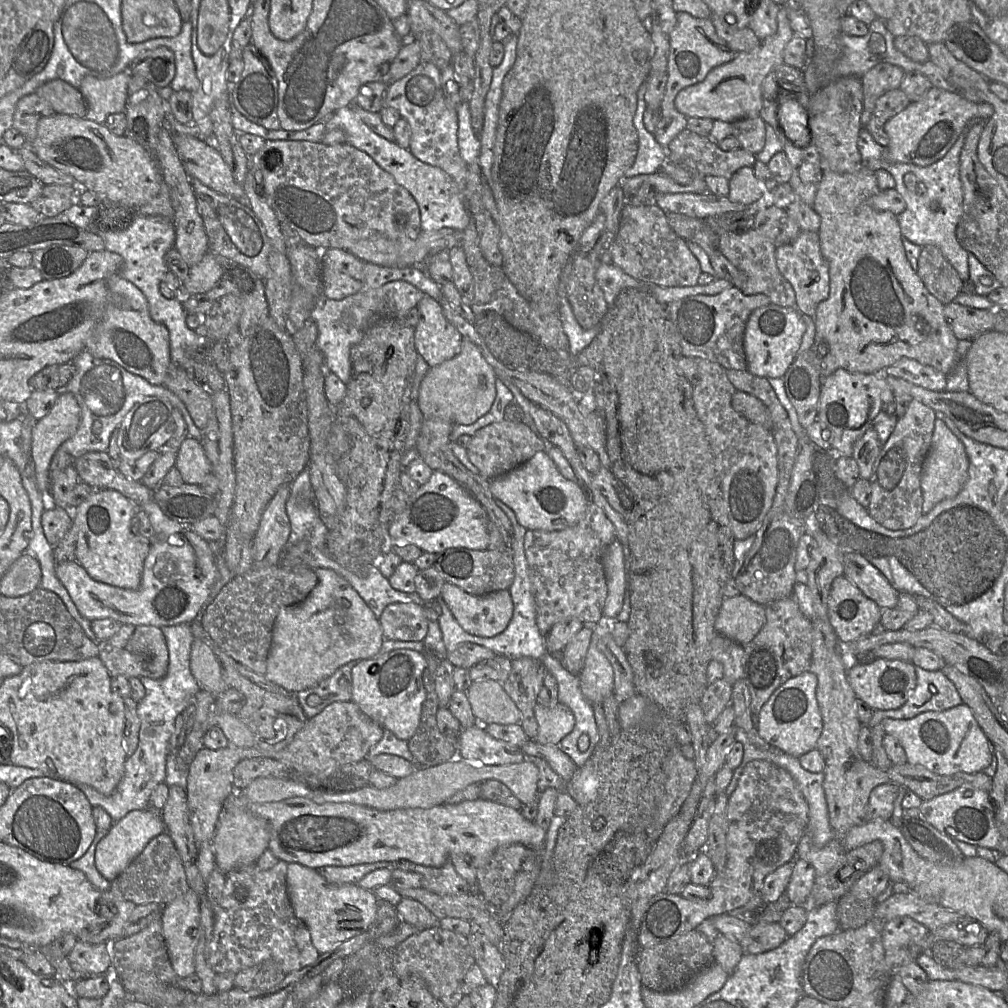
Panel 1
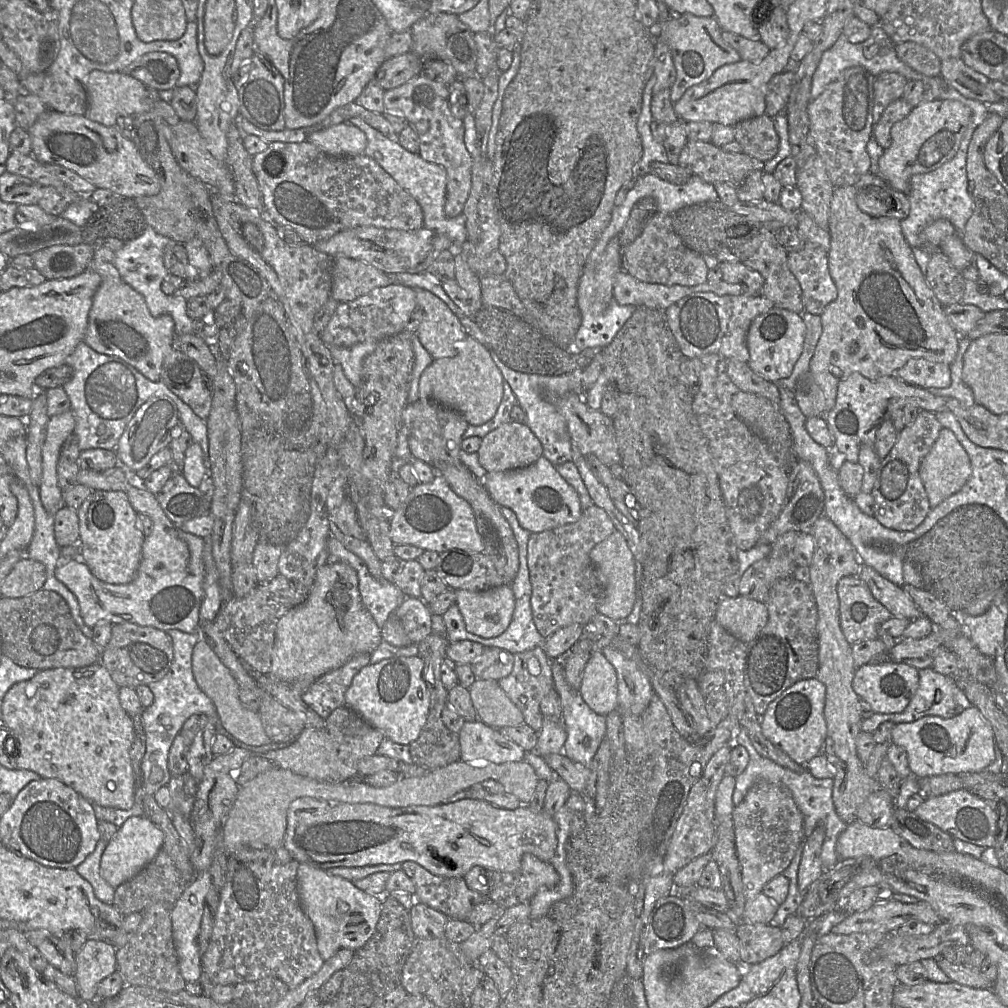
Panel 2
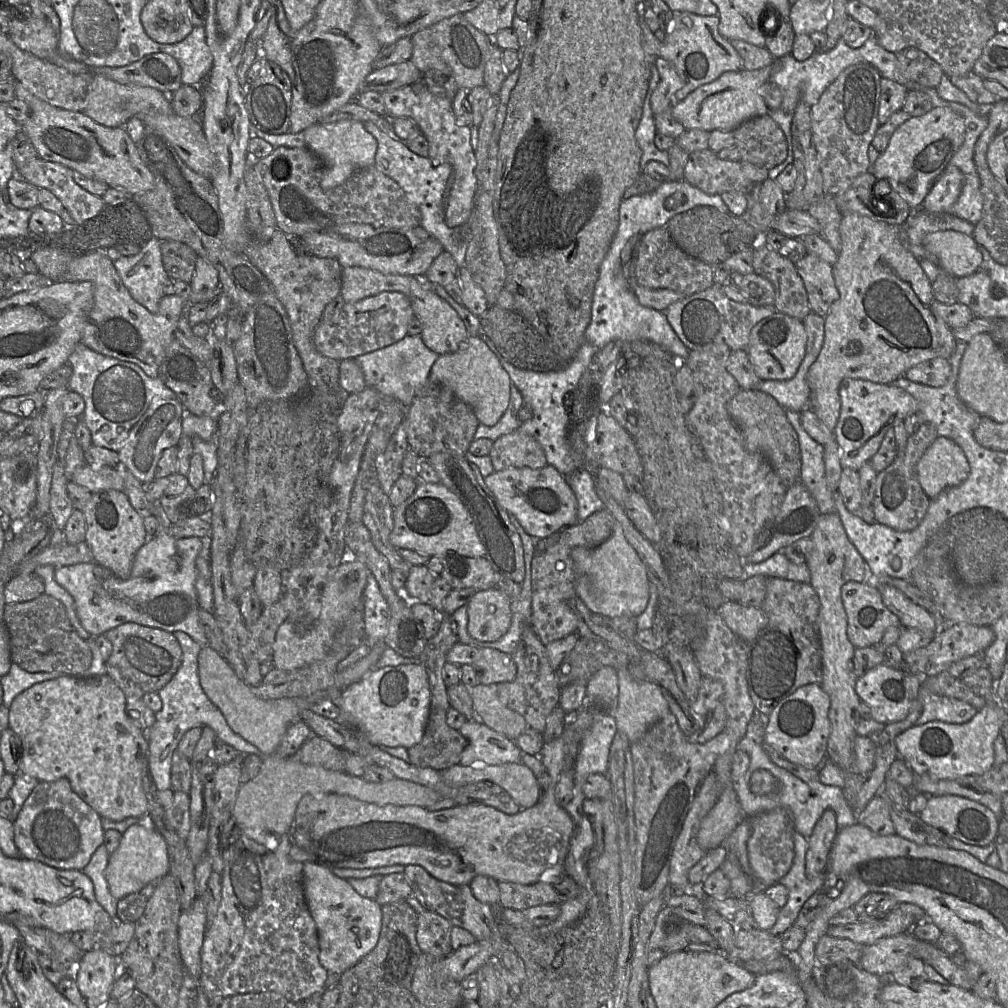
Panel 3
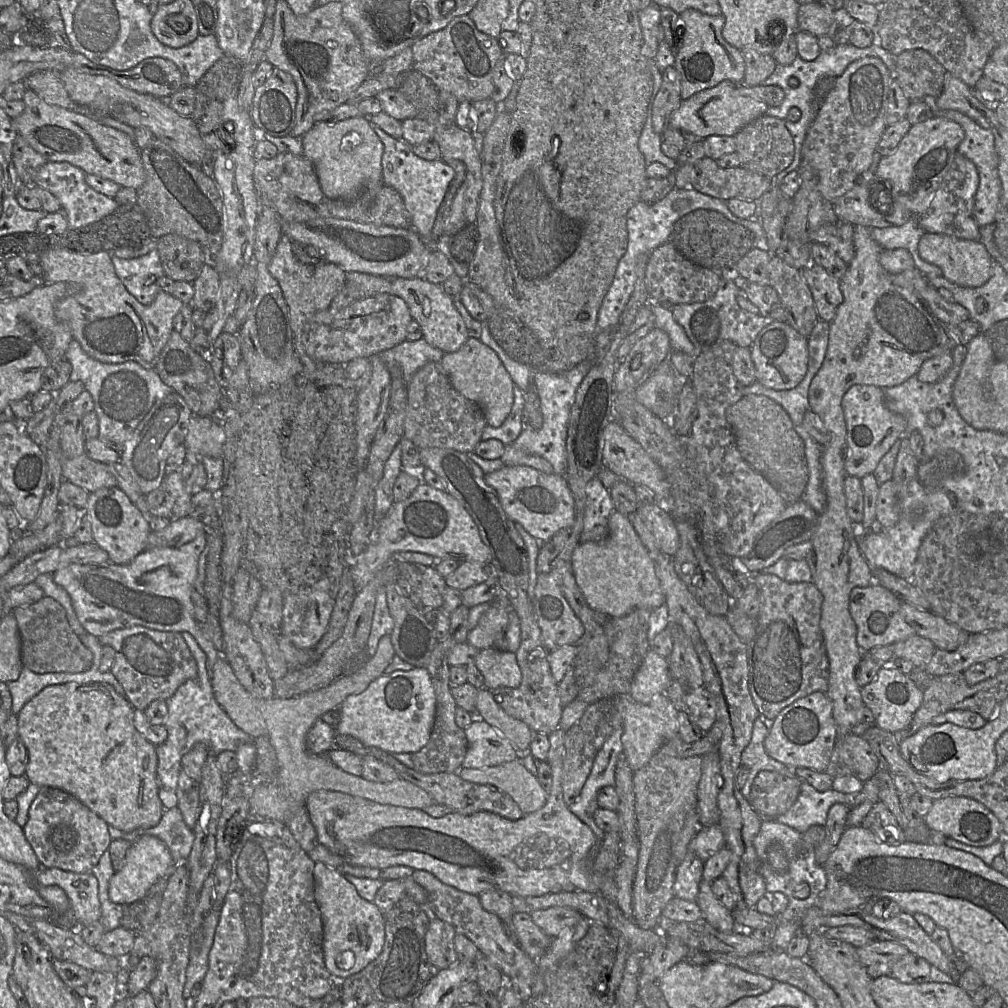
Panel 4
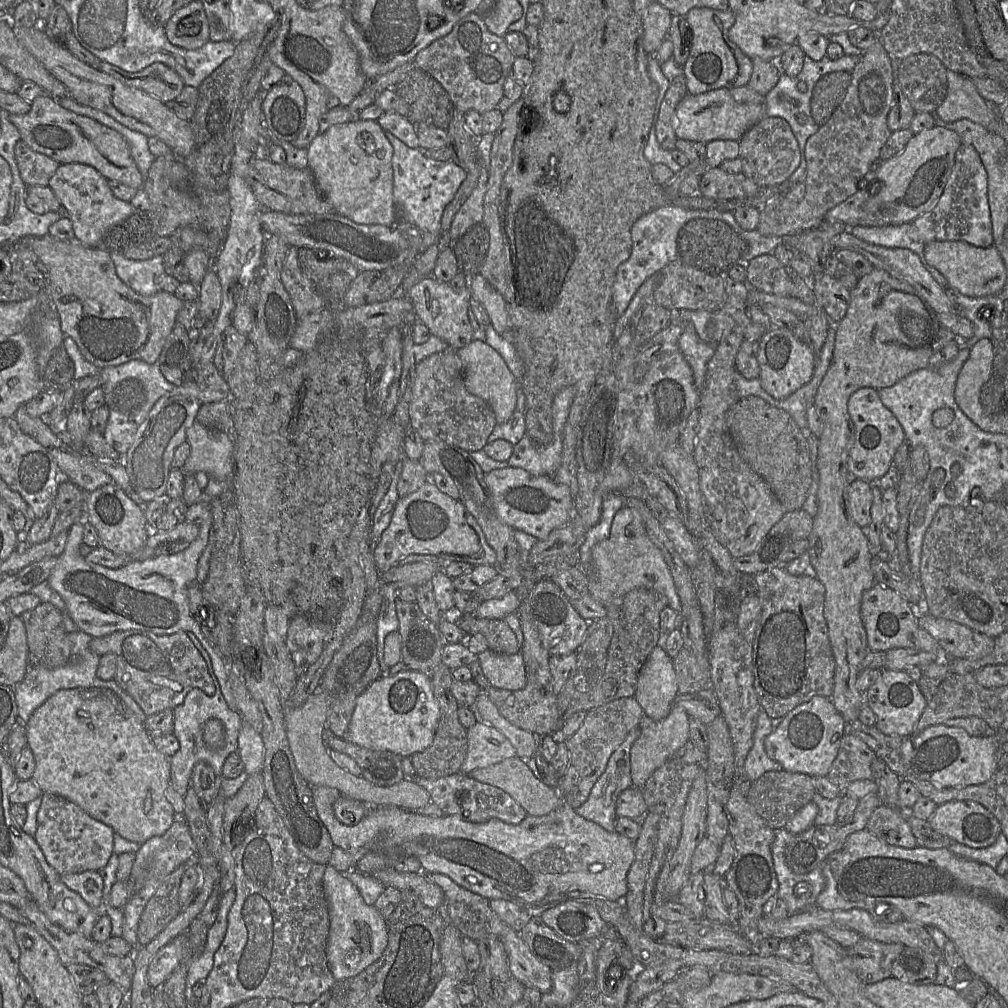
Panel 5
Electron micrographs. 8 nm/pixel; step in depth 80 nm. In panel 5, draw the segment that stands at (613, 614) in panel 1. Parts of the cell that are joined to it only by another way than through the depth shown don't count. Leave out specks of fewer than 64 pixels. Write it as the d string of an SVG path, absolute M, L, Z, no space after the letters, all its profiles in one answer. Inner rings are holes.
M630 507L620 509L612 522L609 536L592 549L588 565L582 565L588 578L588 593L603 605L620 600L634 589L645 588L662 594L667 606L681 610L673 576L659 548L650 540L641 514Z

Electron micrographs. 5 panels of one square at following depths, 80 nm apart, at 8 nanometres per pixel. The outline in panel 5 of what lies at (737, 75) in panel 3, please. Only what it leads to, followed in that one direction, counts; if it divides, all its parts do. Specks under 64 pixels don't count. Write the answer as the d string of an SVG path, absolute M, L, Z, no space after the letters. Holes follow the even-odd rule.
M719 88L698 95L686 94L673 116L673 130L679 139L708 143L713 140L737 140L766 116L763 103L736 102L729 88Z

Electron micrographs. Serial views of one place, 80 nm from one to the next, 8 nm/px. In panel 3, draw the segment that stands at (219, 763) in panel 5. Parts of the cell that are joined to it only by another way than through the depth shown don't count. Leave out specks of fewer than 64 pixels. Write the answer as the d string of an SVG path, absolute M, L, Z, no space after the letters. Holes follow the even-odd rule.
M176 631L172 633L178 640L182 650L181 664L173 678L158 691L162 708L155 713L155 722L145 733L148 741L148 775L154 790L171 789L172 756L183 735L195 727L210 727L216 734L216 740L233 747L241 755L266 756L254 745L237 735L227 724L222 712L210 701L204 693L198 676L197 658L201 646L187 633Z

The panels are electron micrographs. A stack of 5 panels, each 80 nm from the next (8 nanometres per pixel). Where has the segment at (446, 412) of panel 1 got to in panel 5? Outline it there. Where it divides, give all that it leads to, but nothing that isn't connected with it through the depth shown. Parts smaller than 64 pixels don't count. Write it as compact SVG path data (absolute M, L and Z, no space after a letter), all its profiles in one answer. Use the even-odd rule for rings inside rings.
M472 340L468 345L456 351L462 362L463 382L467 391L489 404L497 424L506 423L516 407L516 391L519 381L514 377L500 354L484 341Z

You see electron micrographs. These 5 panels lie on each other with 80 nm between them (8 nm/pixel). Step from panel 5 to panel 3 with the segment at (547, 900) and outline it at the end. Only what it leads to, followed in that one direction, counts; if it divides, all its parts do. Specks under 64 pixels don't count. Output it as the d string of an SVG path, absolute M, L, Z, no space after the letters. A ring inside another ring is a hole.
M559 737L551 741L546 741L542 747L539 757L550 776L550 784L548 786L547 794L543 799L539 799L539 802L535 806L522 809L517 814L506 814L484 804L455 805L452 808L431 812L428 809L418 806L393 806L366 803L346 795L305 795L299 801L295 811L294 823L290 830L291 843L306 852L313 854L316 858L316 862L325 865L330 869L369 869L392 865L418 865L423 867L434 878L453 885L469 885L472 879L478 875L491 877L497 882L512 882L523 885L534 884L540 880L542 882L557 882L558 877L561 874L565 874L568 878L572 879L566 873L564 865L569 851L570 841L575 832L575 824L571 816L563 807L557 804L555 799L556 785L559 781L561 773L566 768L565 742L563 738Z

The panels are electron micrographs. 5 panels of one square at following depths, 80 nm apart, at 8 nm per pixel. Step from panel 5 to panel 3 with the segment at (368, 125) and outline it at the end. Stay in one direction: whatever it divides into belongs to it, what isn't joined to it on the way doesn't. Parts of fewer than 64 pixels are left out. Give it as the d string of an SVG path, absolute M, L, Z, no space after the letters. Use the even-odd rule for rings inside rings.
M342 120L331 125L317 123L307 128L304 135L306 147L318 155L325 165L321 180L324 189L332 189L345 182L357 170L375 165L378 144L361 121Z

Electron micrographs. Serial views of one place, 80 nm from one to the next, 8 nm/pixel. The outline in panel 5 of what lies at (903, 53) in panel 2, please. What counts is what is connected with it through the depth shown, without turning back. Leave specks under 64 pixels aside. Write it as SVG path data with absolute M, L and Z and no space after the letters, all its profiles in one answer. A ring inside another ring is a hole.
M914 54L900 61L897 80L916 113L935 113L947 94L947 69L931 54Z

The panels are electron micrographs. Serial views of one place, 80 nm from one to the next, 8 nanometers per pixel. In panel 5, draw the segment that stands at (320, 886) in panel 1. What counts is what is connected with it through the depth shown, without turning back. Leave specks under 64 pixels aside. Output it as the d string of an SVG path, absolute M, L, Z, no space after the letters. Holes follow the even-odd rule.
M329 865L324 871L323 889L330 917L326 947L328 967L336 982L349 981L381 957L388 939L386 921L375 906L365 903L351 881Z

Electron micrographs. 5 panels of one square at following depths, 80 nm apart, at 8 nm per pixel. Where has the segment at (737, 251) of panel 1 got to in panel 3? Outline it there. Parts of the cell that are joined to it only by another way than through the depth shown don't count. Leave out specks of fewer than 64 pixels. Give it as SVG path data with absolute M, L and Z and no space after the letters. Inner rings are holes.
M759 242L753 248L753 269L773 285L776 310L804 321L811 308L803 280L795 264Z

